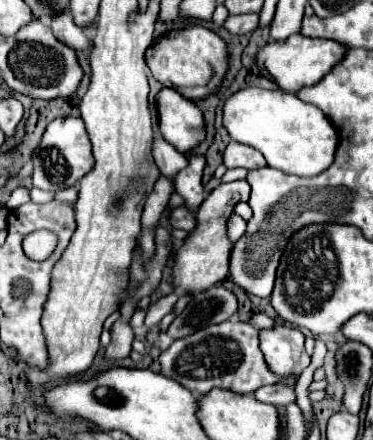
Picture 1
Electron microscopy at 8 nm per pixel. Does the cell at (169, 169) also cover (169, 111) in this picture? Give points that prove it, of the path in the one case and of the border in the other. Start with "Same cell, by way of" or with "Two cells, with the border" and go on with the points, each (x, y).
Two cells, with the border (158, 130), (164, 136), (164, 139), (166, 139), (168, 143), (171, 143), (180, 153), (187, 154)

